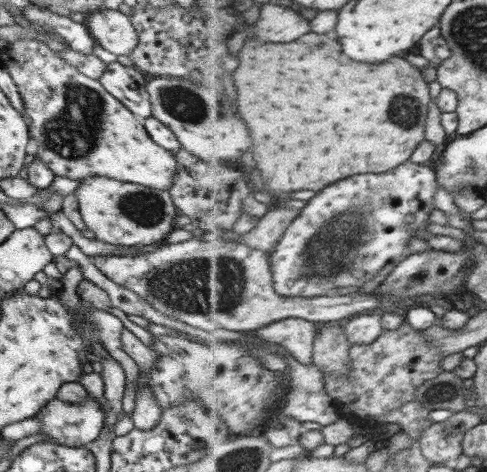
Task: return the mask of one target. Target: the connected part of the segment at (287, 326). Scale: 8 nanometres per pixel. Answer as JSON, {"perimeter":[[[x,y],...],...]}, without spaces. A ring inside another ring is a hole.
{"perimeter":[[[290,317],[250,334],[267,342],[279,344],[290,350],[302,363],[312,365],[318,327],[318,323],[305,318]]]}

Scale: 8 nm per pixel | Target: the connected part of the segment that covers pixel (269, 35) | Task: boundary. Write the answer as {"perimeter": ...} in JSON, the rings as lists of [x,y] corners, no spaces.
{"perimeter":[[[271,4],[261,7],[261,17],[254,30],[266,42],[294,42],[312,32],[312,22],[292,8]]]}

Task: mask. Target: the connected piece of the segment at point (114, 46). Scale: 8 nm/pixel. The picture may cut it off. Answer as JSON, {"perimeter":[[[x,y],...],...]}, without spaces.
{"perimeter":[[[98,9],[84,23],[96,44],[112,54],[128,56],[138,46],[132,21],[119,10]]]}

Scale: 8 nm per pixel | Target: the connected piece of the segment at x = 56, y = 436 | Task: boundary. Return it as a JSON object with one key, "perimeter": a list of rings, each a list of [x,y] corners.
{"perimeter":[[[93,396],[81,404],[67,404],[54,397],[36,415],[41,422],[39,433],[67,447],[82,447],[96,440],[105,423],[100,402]]]}

